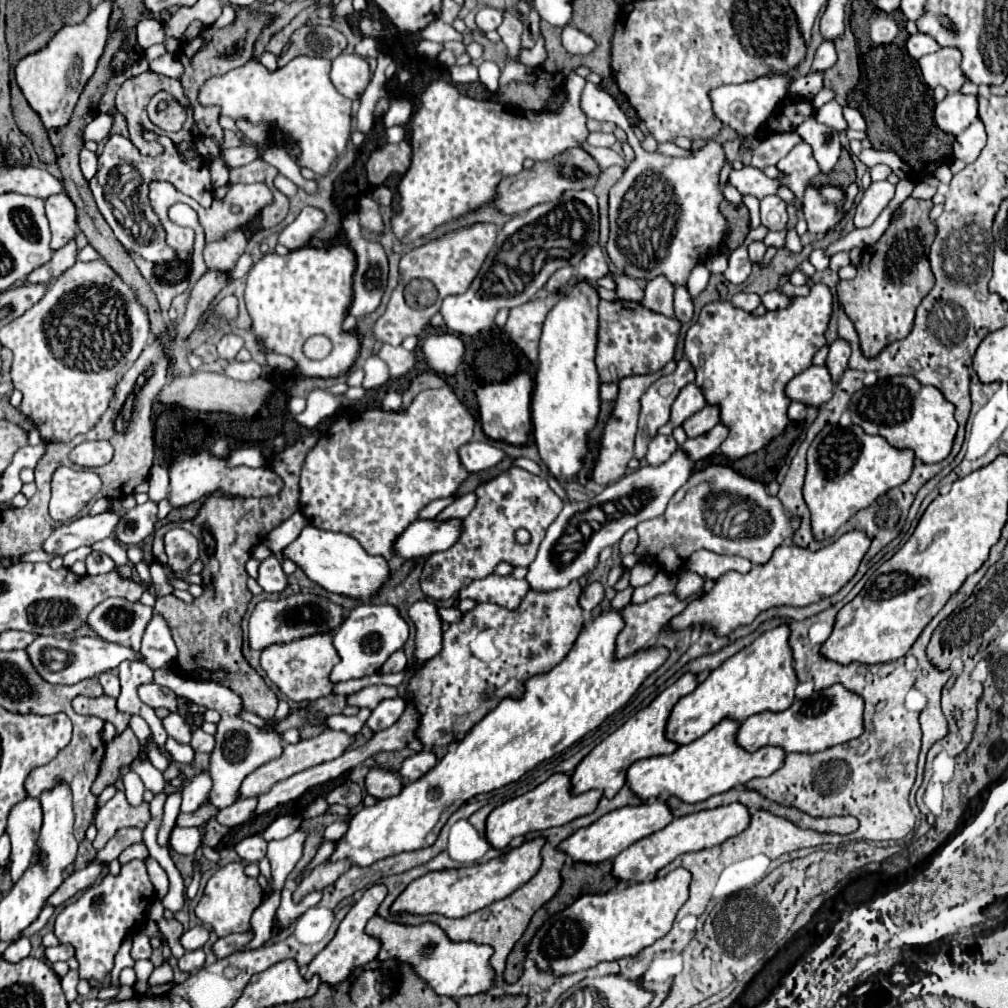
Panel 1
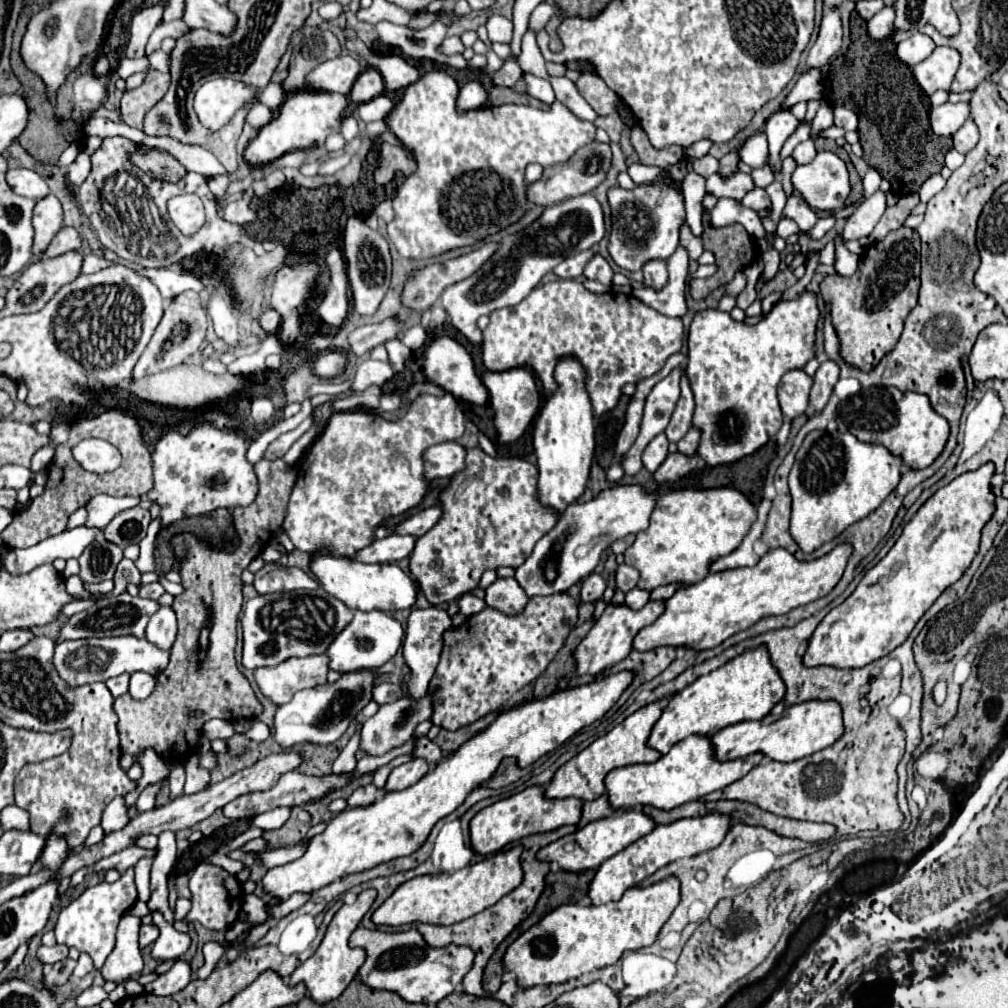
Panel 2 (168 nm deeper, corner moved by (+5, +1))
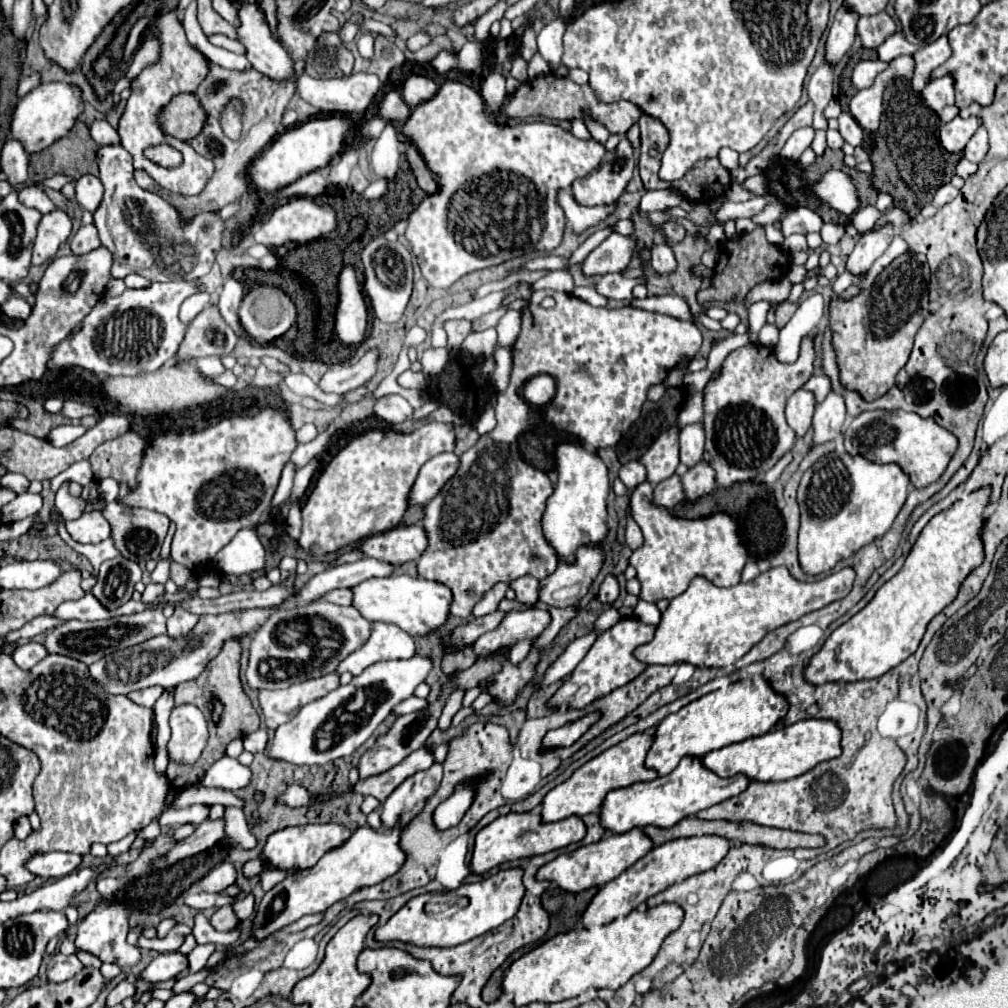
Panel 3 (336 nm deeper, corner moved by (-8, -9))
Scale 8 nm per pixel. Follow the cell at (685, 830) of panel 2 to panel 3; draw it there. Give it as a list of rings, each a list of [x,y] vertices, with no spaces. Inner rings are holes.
[[[702,835],[702,837],[674,839],[674,841],[668,841],[660,847],[654,847],[642,859],[638,859],[630,869],[626,869],[620,877],[612,879],[610,883],[606,883],[604,887],[598,889],[598,893],[594,895],[594,899],[590,901],[590,905],[586,907],[586,911],[582,915],[584,929],[612,923],[616,917],[628,915],[640,903],[644,903],[648,897],[672,887],[674,883],[680,883],[692,875],[714,869],[724,859],[724,855],[728,853],[728,845],[730,843],[724,837]]]

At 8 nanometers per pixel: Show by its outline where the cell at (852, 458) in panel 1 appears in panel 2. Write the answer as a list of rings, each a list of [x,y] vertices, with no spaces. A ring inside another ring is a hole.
[[[811,431],[801,449],[797,451],[795,465],[789,473],[789,489],[793,497],[793,513],[791,513],[791,535],[797,541],[797,545],[811,553],[817,547],[821,547],[825,541],[831,541],[841,531],[845,531],[851,523],[867,517],[873,513],[881,501],[897,487],[901,477],[901,465],[903,461],[895,455],[891,455],[883,445],[877,443],[863,443],[851,433],[829,433],[829,431]]]

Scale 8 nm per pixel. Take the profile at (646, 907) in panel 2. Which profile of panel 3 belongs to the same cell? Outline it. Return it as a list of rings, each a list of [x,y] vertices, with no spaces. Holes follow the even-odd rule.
[[[662,903],[658,907],[652,909],[634,909],[630,911],[626,917],[618,917],[608,925],[602,925],[598,929],[582,929],[576,927],[568,933],[560,933],[552,939],[548,939],[546,943],[538,945],[536,949],[532,949],[530,953],[522,955],[520,959],[516,959],[508,973],[502,979],[502,993],[512,995],[512,1003],[516,1007],[540,1001],[540,1003],[556,1003],[556,1001],[566,1001],[570,997],[576,997],[588,989],[620,989],[632,975],[640,973],[642,969],[646,969],[652,959],[656,957],[656,953],[660,951],[662,941],[680,927],[684,917],[684,911],[674,905],[674,903]]]

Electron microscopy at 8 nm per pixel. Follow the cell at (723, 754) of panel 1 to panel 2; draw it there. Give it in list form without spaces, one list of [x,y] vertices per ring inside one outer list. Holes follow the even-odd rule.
[[[691,735],[685,741],[673,745],[671,751],[655,763],[637,763],[613,769],[605,777],[605,787],[613,809],[633,809],[639,805],[653,805],[669,811],[675,809],[677,805],[685,805],[689,801],[705,797],[707,793],[731,785],[733,781],[747,775],[755,765],[759,765],[761,759],[763,759],[761,753],[753,753],[743,759],[717,761],[711,737]]]

